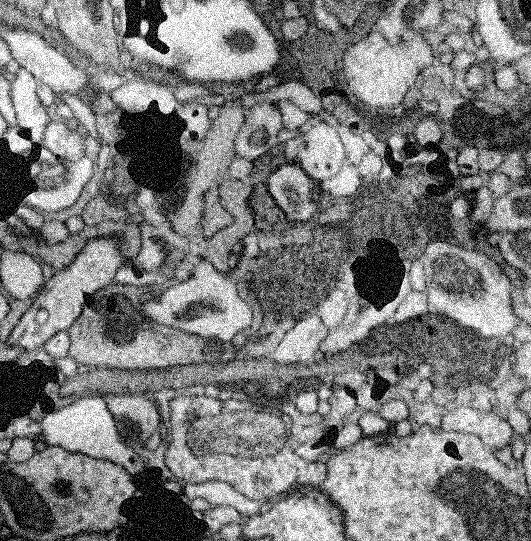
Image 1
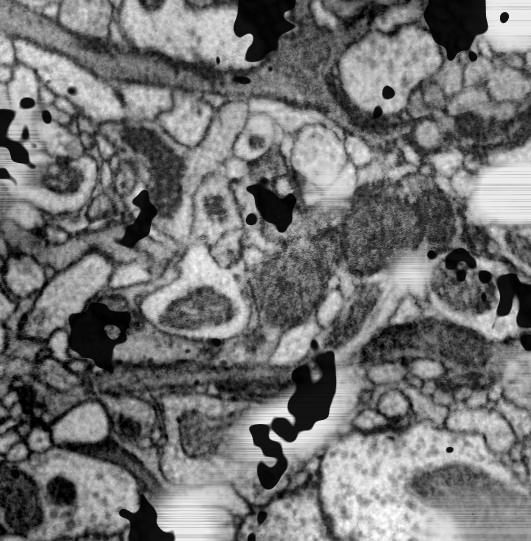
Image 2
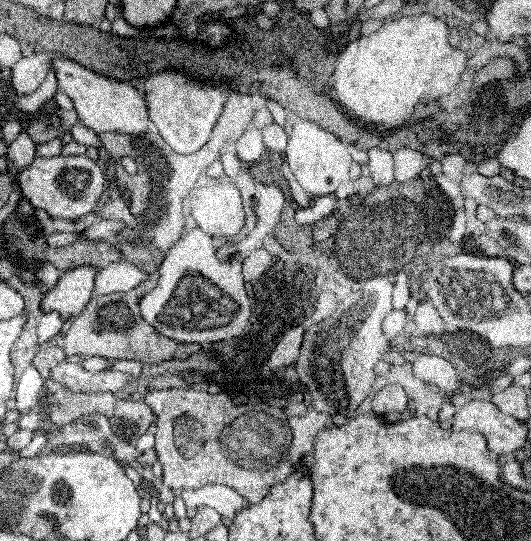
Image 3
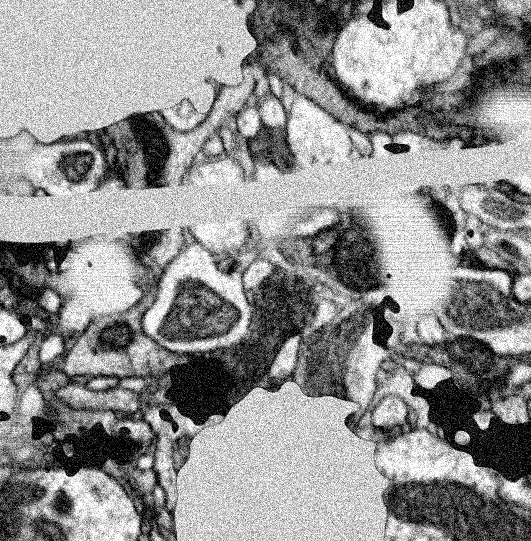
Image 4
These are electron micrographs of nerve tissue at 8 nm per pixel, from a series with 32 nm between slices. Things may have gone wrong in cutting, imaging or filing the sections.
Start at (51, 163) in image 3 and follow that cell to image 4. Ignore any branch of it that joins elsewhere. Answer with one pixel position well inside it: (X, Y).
(70, 171)

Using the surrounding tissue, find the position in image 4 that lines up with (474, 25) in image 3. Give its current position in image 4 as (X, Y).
(473, 8)

